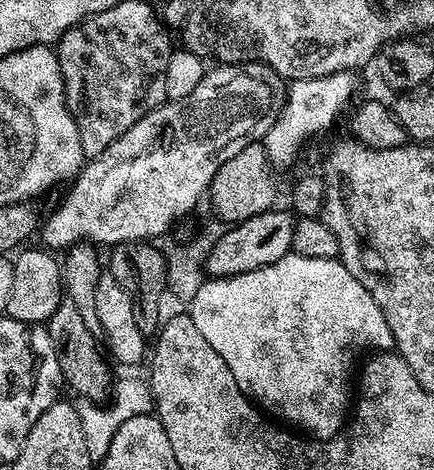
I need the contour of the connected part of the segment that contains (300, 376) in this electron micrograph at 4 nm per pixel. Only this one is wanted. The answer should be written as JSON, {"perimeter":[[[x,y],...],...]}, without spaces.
{"perimeter":[[[291,251],[289,255],[280,258],[279,261],[272,262],[271,265],[264,266],[262,269],[251,270],[232,277],[203,279],[200,290],[196,291],[196,296],[188,301],[188,314],[192,318],[196,330],[200,330],[200,334],[204,334],[204,342],[208,342],[208,346],[212,346],[212,350],[216,350],[216,354],[220,354],[220,358],[224,358],[224,366],[228,366],[228,370],[232,370],[232,378],[236,378],[236,386],[240,386],[242,393],[251,402],[257,405],[259,409],[265,410],[271,417],[279,416],[279,418],[274,418],[279,421],[287,420],[287,422],[282,422],[289,425],[291,429],[315,440],[331,440],[333,436],[343,431],[344,425],[347,423],[348,409],[352,404],[350,371],[354,368],[354,359],[361,352],[367,351],[366,353],[369,353],[371,350],[390,350],[394,348],[392,330],[388,330],[388,322],[384,318],[380,306],[376,306],[376,298],[372,298],[372,294],[368,294],[368,290],[364,290],[364,286],[360,286],[358,279],[343,266],[341,259],[338,258],[333,260],[328,258],[304,258],[300,254]]]}

